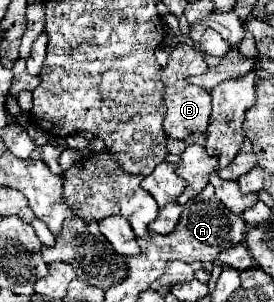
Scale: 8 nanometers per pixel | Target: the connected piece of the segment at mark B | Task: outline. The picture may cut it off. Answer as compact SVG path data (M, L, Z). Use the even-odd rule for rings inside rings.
M186 43L174 47L170 51L170 59L166 67L162 67L160 77L164 83L164 101L166 101L166 117L164 117L164 131L172 139L186 139L196 131L208 131L210 125L210 93L198 89L196 85L188 85L188 75L200 75L208 69L206 61Z

